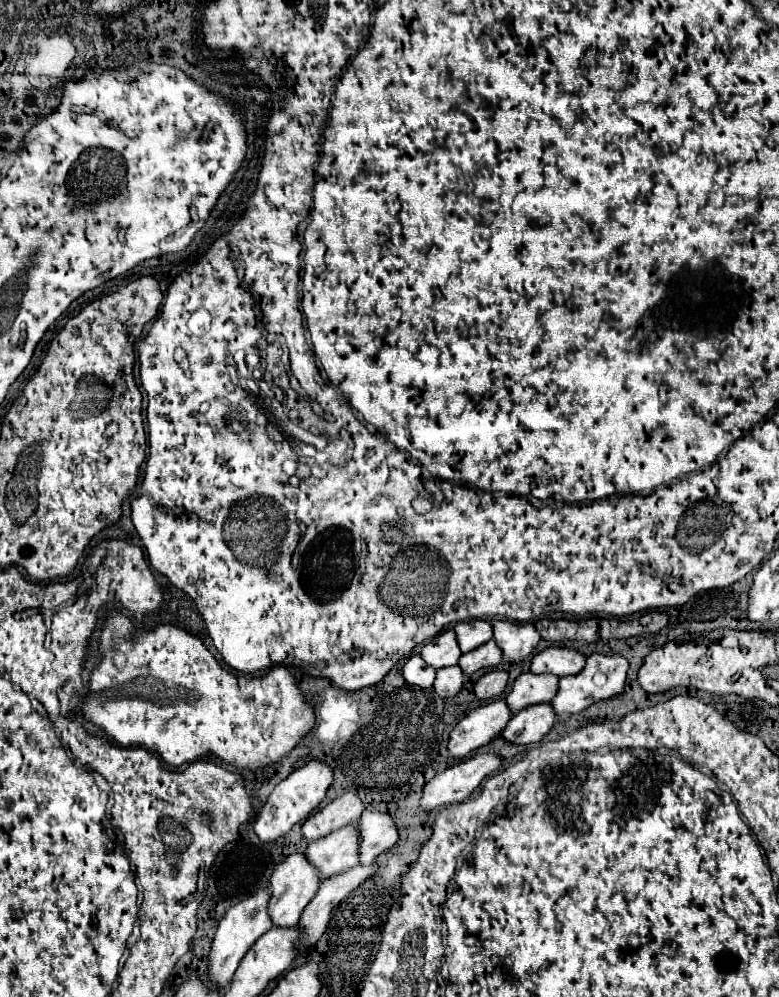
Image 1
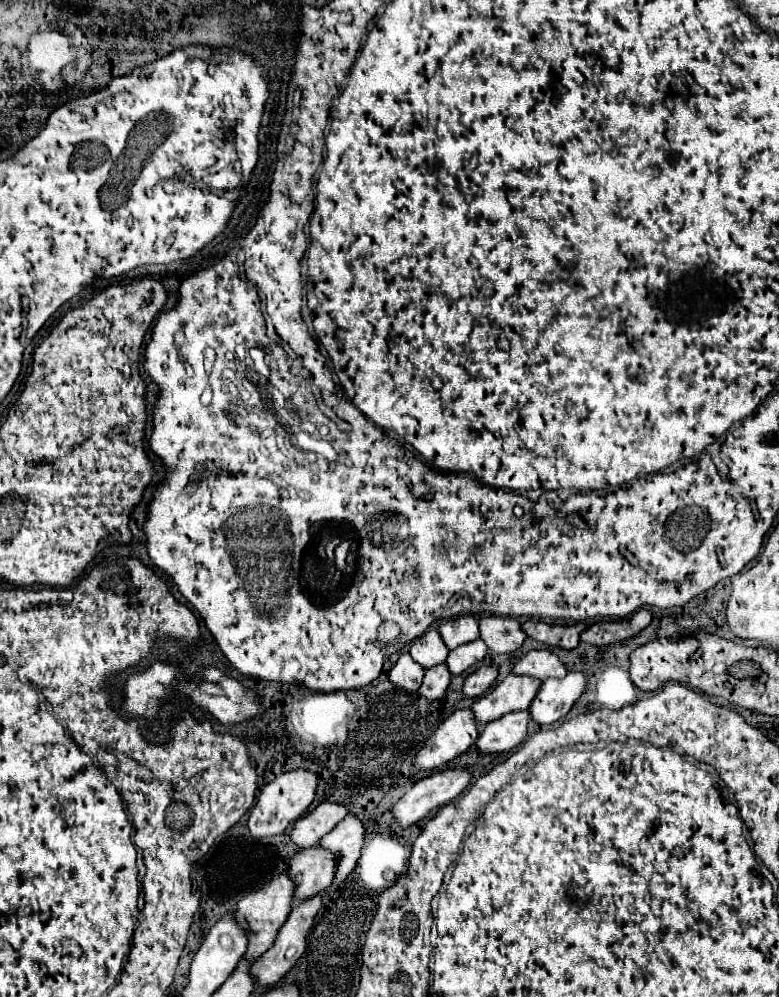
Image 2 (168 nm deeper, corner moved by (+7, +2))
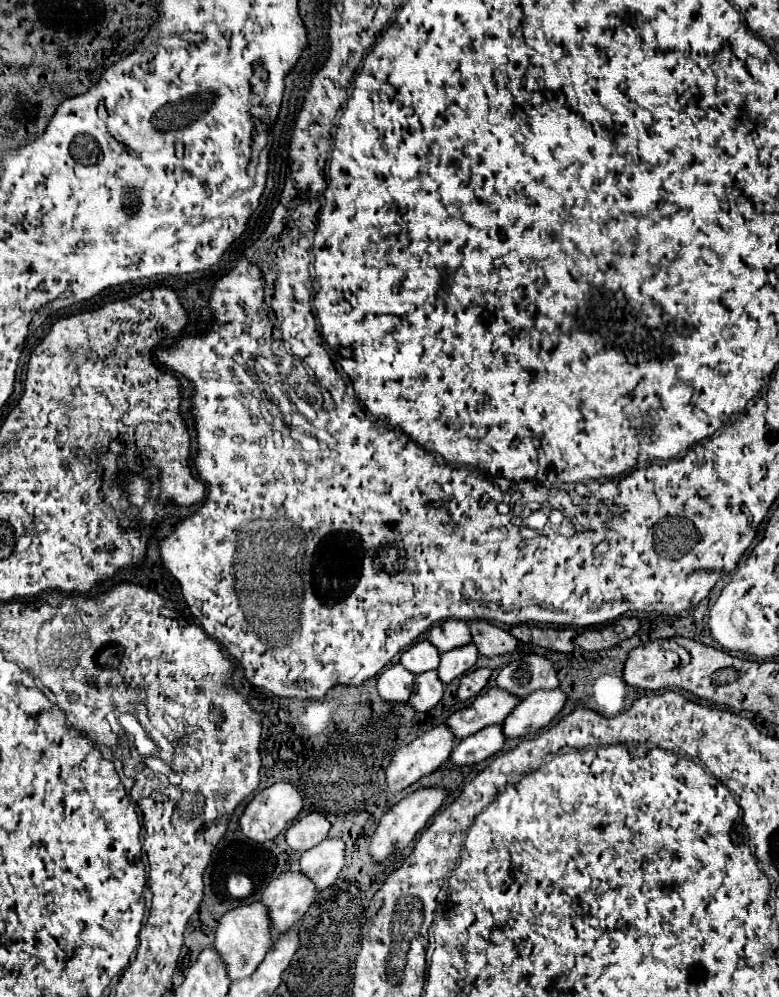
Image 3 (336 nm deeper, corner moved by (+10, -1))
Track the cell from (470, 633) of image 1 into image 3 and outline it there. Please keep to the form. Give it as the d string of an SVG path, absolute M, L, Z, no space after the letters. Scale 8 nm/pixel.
M448 619L440 625L434 625L428 633L428 641L440 651L450 651L462 645L470 643L470 631L468 631L468 623L460 621L460 619Z

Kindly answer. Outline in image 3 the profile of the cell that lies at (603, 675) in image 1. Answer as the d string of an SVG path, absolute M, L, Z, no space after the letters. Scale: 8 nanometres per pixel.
M560 689L552 691L534 691L526 699L522 699L512 713L504 719L502 731L506 739L526 737L528 733L536 733L560 713L564 707L566 695Z

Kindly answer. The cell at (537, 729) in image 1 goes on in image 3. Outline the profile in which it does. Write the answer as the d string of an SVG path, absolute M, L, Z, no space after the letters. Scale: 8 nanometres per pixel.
M502 725L486 727L484 731L478 731L476 735L456 743L452 749L452 755L450 755L450 763L458 765L458 767L480 763L480 761L488 759L490 755L498 753L502 749L504 741L506 739L502 733Z

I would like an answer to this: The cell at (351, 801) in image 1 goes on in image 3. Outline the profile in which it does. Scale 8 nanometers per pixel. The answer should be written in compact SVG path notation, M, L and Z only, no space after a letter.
M310 813L300 819L296 819L288 829L286 829L286 843L298 851L304 853L310 847L318 845L328 837L330 831L330 821L320 815L320 813Z

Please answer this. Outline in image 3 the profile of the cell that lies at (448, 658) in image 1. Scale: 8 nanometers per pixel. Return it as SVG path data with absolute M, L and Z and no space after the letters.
M418 641L402 653L400 663L404 667L408 667L408 671L412 675L420 675L420 673L426 673L426 671L438 667L440 653L430 641Z

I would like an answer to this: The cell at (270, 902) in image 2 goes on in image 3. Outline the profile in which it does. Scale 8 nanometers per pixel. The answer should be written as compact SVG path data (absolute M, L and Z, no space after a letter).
M260 901L258 903L250 903L250 905L240 905L240 907L228 911L220 919L220 925L216 929L214 949L222 957L230 981L246 979L256 971L258 963L262 963L264 955L272 947L270 935L272 933L268 931L268 913L264 911L264 905Z

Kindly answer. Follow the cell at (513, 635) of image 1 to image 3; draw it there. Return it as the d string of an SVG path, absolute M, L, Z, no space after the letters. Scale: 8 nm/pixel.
M472 621L470 631L472 631L472 643L478 647L478 653L484 657L510 653L518 647L518 641L508 631L488 621Z

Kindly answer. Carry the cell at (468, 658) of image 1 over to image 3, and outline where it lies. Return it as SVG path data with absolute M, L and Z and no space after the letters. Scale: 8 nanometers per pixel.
M468 643L464 647L458 647L458 649L442 653L440 655L440 665L436 669L438 679L448 685L452 679L464 675L470 667L474 667L476 657L478 657L478 651L476 651L474 643Z

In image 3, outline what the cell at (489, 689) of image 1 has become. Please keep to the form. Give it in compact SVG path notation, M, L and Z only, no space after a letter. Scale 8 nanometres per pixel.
M476 669L476 671L468 673L468 675L464 675L464 677L460 679L458 699L460 699L460 701L468 701L468 699L476 697L476 695L486 687L486 683L488 683L488 679L490 679L490 673L492 673L490 669Z

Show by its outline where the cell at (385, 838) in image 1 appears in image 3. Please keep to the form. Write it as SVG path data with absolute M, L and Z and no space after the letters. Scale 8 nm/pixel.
M332 837L302 853L298 861L298 871L316 885L316 891L334 885L344 865L344 847L346 845L340 837Z

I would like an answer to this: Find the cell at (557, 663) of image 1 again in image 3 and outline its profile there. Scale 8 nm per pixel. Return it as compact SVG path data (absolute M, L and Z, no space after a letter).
M524 655L508 663L496 677L496 687L524 699L538 689L556 689L556 669L546 657Z

